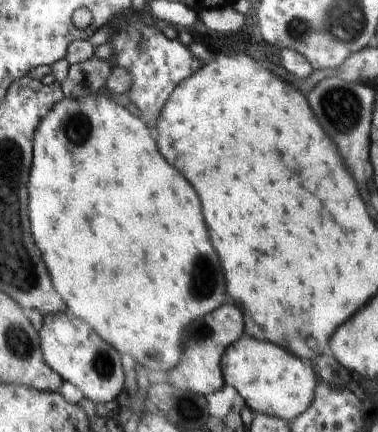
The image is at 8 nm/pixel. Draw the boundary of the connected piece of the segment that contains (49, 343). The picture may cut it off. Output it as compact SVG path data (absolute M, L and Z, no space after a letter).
M62 312L46 314L39 330L39 339L44 362L94 404L112 402L123 391L125 375L120 361L121 354L108 342L104 342L90 324L78 318L70 318Z

